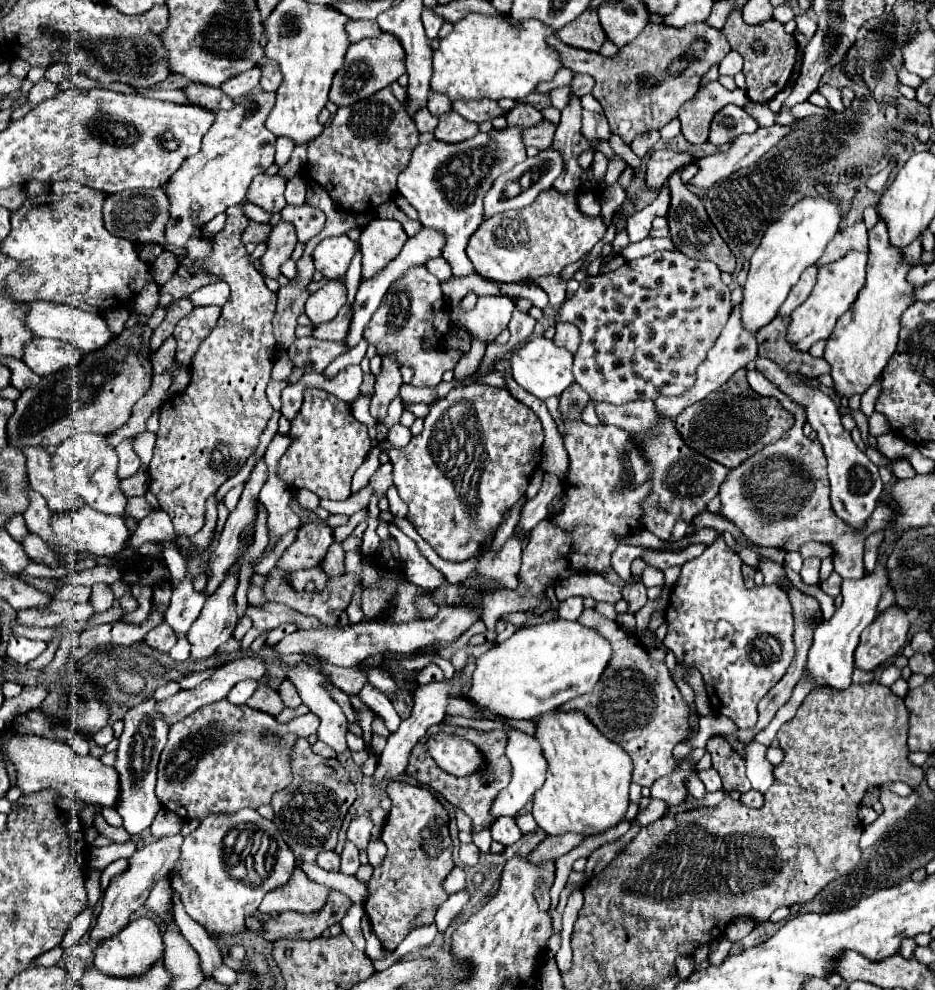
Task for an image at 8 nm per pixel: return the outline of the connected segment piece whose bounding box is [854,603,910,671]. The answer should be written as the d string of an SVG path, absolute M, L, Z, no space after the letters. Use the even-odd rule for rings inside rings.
M896 603L884 609L860 635L860 645L856 647L854 663L864 669L872 671L886 659L894 657L906 643L908 635L908 619L906 609L898 607Z

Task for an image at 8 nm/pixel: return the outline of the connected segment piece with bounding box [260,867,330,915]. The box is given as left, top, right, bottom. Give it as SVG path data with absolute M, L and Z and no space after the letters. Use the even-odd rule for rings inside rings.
M296 867L284 887L270 891L262 899L260 911L268 913L268 915L278 915L284 911L312 913L312 911L318 911L326 903L328 893L330 893L328 887L312 883L306 877L306 873Z

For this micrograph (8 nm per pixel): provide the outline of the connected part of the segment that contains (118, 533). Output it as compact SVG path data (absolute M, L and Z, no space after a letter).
M84 505L78 511L70 511L64 515L52 515L50 527L54 529L54 537L58 539L60 545L70 547L74 551L90 551L100 557L114 557L118 551L122 551L126 545L128 529L124 523L124 517L120 515L106 515L98 513L92 507Z

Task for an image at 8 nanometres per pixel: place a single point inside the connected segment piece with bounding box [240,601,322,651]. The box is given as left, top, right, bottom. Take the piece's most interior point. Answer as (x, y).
(270, 615)

